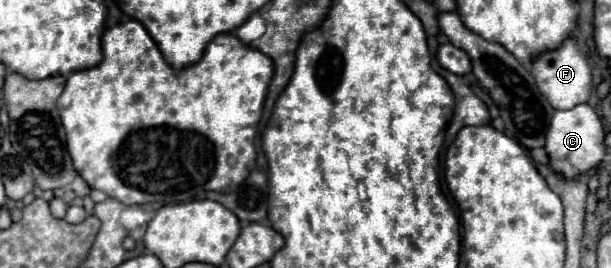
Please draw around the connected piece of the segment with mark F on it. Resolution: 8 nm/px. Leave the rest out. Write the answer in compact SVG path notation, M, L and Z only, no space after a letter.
M573 38L565 40L565 44L561 48L541 54L531 64L531 72L533 72L533 78L537 78L537 86L541 86L541 94L545 94L545 98L549 98L549 102L555 110L569 110L569 108L589 100L591 68L587 64L587 60L583 58L583 54L577 50Z

